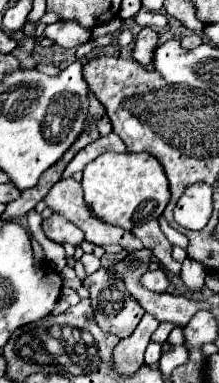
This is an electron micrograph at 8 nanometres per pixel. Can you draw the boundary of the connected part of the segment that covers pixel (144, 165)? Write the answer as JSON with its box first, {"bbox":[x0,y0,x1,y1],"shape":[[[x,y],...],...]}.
{"bbox":[82,153,170,231],"shape":[[[102,153],[82,171],[84,201],[98,219],[132,231],[134,225],[158,219],[170,199],[162,165],[150,153]]]}

